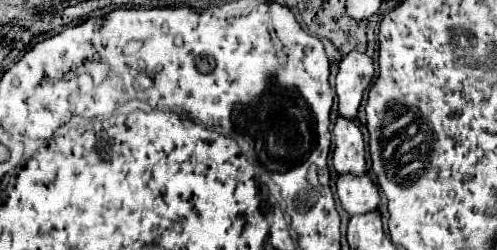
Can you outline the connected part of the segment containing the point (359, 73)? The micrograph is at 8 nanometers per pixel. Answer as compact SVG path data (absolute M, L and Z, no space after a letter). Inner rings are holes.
M349 52L339 62L339 72L335 78L335 92L339 98L339 116L355 120L363 92L371 86L375 76L373 60L361 52Z

